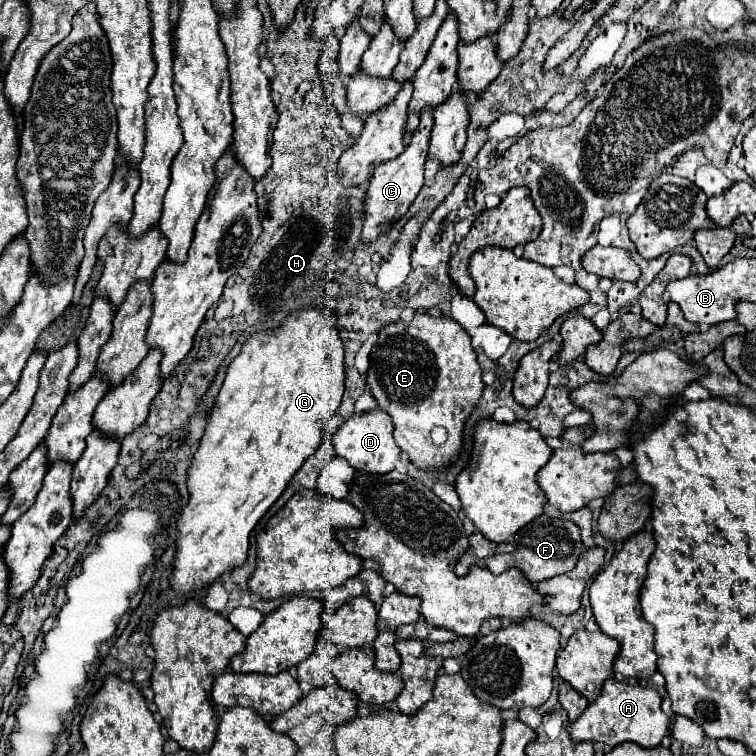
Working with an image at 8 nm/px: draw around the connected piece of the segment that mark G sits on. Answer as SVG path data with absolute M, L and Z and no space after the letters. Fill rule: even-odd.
M322 308L290 314L274 332L248 338L242 352L228 366L226 380L208 414L204 436L186 474L190 496L176 522L178 538L170 576L170 588L178 596L202 590L246 562L250 532L280 498L304 460L316 452L322 426L340 406L344 378L344 346L334 320Z

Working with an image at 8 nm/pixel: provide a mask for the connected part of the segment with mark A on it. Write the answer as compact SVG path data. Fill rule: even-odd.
M616 678L604 682L602 694L592 702L582 716L570 724L570 738L574 742L602 742L608 746L618 746L622 742L634 742L642 748L654 748L670 732L670 716L660 708L660 694L654 688L644 688L640 684L626 684Z

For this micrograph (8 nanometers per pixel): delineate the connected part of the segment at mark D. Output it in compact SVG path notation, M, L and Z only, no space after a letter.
M372 410L366 414L354 414L346 420L344 426L334 436L334 449L340 458L344 458L352 468L360 472L374 472L374 474L388 474L394 470L396 462L400 460L402 450L396 446L392 438L392 418L384 410Z

